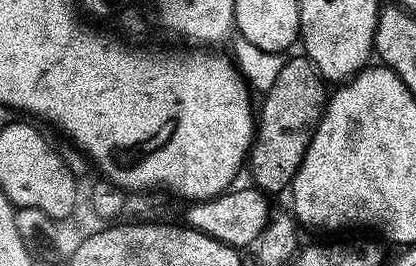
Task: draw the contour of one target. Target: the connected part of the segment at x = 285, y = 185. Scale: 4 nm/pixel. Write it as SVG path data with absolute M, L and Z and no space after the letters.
M300 56L301 58L290 58L286 57L282 64L282 68L279 71L279 76L275 79L275 84L271 85L269 91L263 94L263 100L265 103L262 106L259 106L259 117L255 122L255 133L253 136L253 144L252 149L255 151L250 153L247 158L247 174L249 170L249 174L251 177L252 185L256 186L257 189L261 190L263 193L268 194L270 196L276 196L280 190L288 191L293 184L293 178L297 174L298 168L303 164L303 155L307 152L307 148L311 144L311 140L315 136L315 132L317 131L317 125L321 122L321 116L325 112L325 104L327 101L327 89L325 90L325 86L327 87L326 79L322 78L321 73L317 71L317 66L312 62L308 56Z

